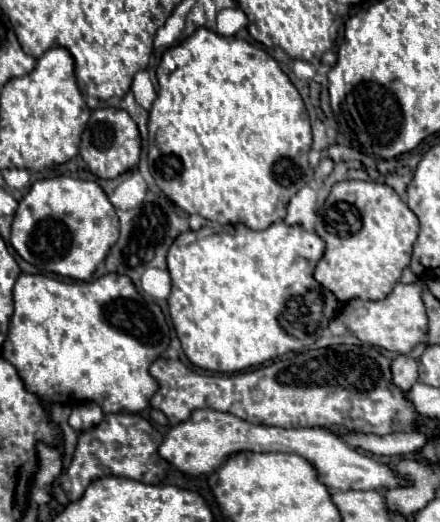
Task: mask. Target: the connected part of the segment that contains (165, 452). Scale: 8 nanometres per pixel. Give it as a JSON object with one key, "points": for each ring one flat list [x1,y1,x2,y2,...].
{"points":[[199,409,193,411,191,419,185,423,175,425,163,439,159,447,159,455,189,475,213,473,217,471,225,459,241,451,255,451,255,453,295,453,305,457,313,463,319,471,319,479,333,491,369,491,369,489,395,489,395,487,409,487,411,481,399,477,389,465,367,457,347,445,337,435,311,427,311,429,281,429,281,427,265,427,265,425,251,425,235,415,219,413,213,409]]}

